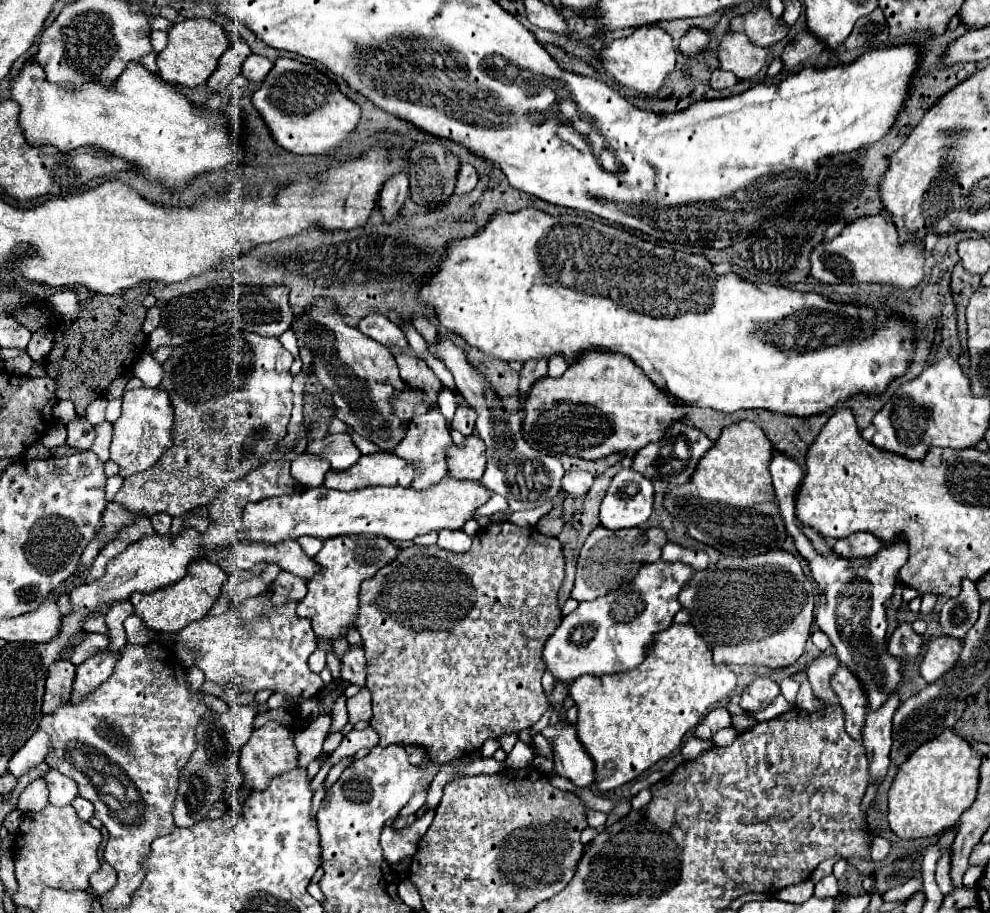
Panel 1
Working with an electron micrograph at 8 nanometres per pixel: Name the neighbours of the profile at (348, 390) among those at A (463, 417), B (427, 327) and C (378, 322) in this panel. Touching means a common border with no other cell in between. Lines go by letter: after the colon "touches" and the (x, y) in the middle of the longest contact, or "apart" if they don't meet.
A: apart
B: apart
C: touches (371, 337)

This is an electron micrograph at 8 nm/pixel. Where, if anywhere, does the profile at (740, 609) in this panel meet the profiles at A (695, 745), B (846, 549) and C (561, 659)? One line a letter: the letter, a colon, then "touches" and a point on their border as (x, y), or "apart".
A: apart
B: apart
C: touches (683, 588)

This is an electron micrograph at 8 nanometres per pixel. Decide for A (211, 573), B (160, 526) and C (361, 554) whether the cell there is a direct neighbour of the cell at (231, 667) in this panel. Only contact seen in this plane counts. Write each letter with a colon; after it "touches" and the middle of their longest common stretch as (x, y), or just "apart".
A: touches (190, 623)
B: apart
C: touches (307, 619)

